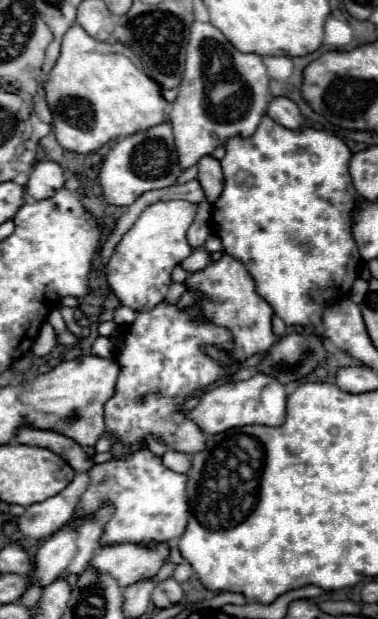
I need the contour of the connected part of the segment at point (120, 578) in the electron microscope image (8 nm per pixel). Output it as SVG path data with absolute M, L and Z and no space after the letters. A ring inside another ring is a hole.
M121 543L113 547L99 547L89 567L93 567L93 571L101 571L101 575L113 575L117 583L121 583L121 587L127 587L129 583L155 577L161 565L165 563L167 555L169 545L149 549L143 545Z

